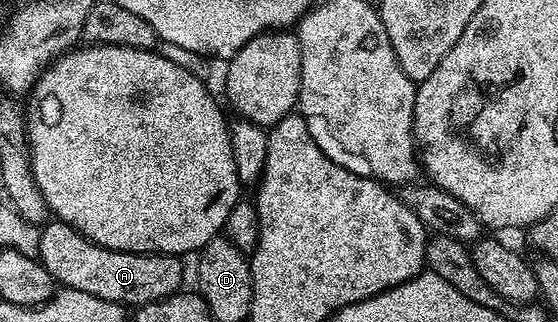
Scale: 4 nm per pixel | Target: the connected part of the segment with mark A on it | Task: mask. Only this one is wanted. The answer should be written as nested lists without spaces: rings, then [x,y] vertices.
[[[47,221],[39,233],[37,256],[60,288],[72,287],[81,293],[93,293],[105,301],[124,305],[156,303],[184,286],[183,262],[178,255],[161,255],[142,251],[114,251],[87,239],[68,223]]]

